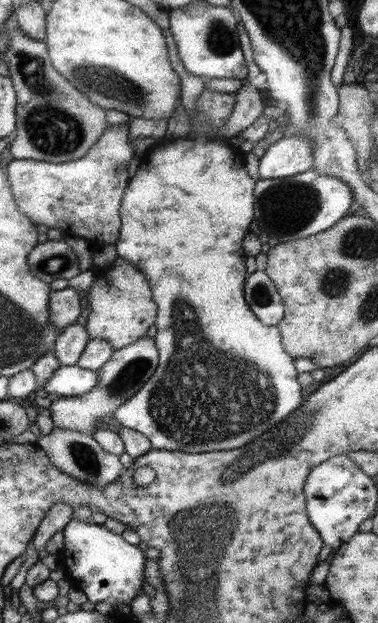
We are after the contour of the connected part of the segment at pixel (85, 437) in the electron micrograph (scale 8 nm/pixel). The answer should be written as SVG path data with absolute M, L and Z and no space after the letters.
M54 427L49 435L40 436L36 444L47 454L49 461L59 471L67 477L74 478L79 482L85 482L85 485L91 485L95 489L105 489L107 485L111 485L111 482L115 482L121 477L126 470L121 465L119 456L103 450L91 434Z

